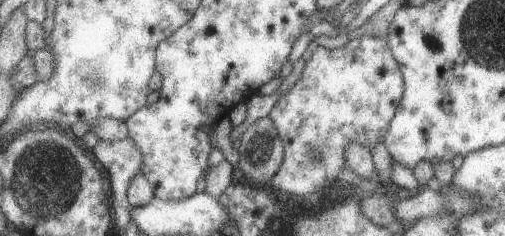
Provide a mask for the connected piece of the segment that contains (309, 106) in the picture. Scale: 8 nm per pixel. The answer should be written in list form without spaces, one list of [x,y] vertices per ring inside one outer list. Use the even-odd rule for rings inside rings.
[[[360,36],[349,40],[342,48],[333,50],[318,45],[305,62],[298,80],[286,94],[281,94],[267,114],[278,132],[284,156],[274,176],[269,178],[267,190],[274,195],[282,192],[290,196],[326,196],[333,190],[335,178],[345,166],[344,146],[356,142],[370,150],[376,142],[384,143],[386,128],[394,116],[402,93],[402,73],[388,48],[386,38]]]

